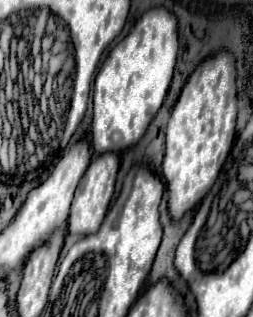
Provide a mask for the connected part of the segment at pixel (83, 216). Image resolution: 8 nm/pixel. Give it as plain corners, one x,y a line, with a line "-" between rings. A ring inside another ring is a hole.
103,153
91,161
87,173
83,175
83,179
77,187
75,199
73,199
71,217
69,217
69,233
71,235
89,235
89,233
99,231
99,225
103,223
103,217
113,199
117,171
119,171
119,155
117,153

